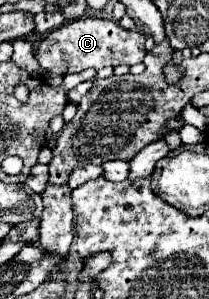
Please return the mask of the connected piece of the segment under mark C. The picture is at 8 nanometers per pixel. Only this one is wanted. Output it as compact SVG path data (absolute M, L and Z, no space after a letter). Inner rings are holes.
M81 16L71 24L63 24L63 28L53 30L45 38L37 42L39 46L33 50L39 66L49 74L71 74L83 72L87 68L101 70L103 66L119 66L119 64L139 64L145 56L145 36L141 32L131 32L121 28L119 24L97 18L97 16Z

